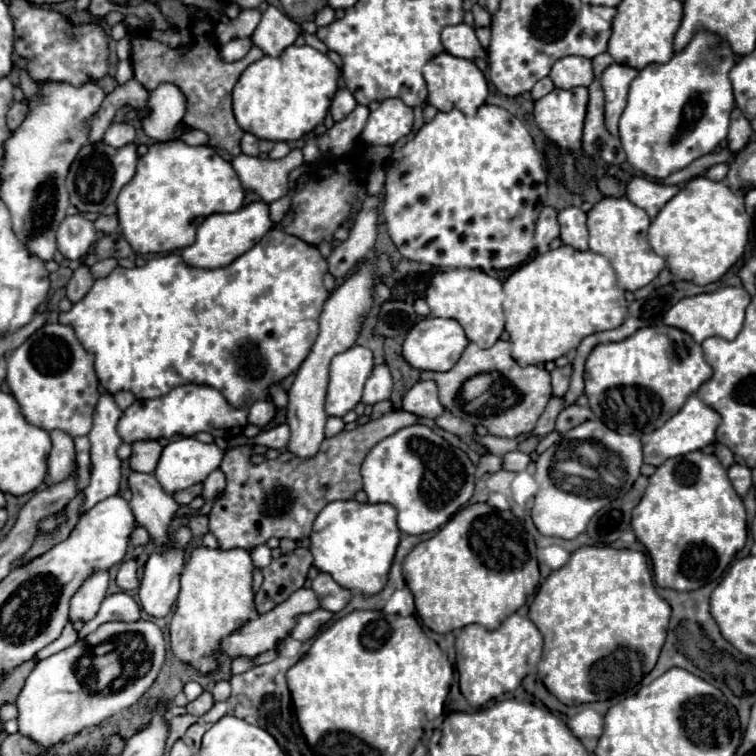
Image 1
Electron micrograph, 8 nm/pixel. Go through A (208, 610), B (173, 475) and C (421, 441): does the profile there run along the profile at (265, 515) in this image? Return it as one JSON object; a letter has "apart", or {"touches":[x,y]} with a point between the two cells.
{"A":{"touches":[234,548]},"B":{"touches":[221,460]},"C":{"touches":[376,444]}}

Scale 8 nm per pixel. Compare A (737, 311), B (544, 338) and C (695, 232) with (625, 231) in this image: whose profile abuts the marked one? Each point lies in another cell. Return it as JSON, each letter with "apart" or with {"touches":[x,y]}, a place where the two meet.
{"A":"apart","B":{"touches":[612,267]},"C":{"touches":[652,247]}}

